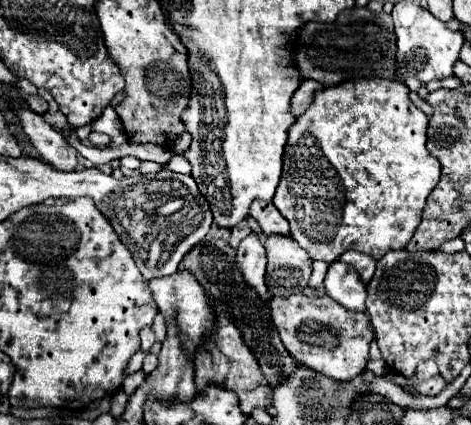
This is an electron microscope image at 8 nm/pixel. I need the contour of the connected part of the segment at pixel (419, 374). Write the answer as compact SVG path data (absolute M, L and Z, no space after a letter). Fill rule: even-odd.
M432 361L420 363L420 367L416 369L416 379L404 379L402 375L394 375L394 373L390 373L388 379L392 379L394 383L398 383L402 387L414 387L422 395L438 395L442 389L448 387L448 383L440 375L436 363L432 363Z

